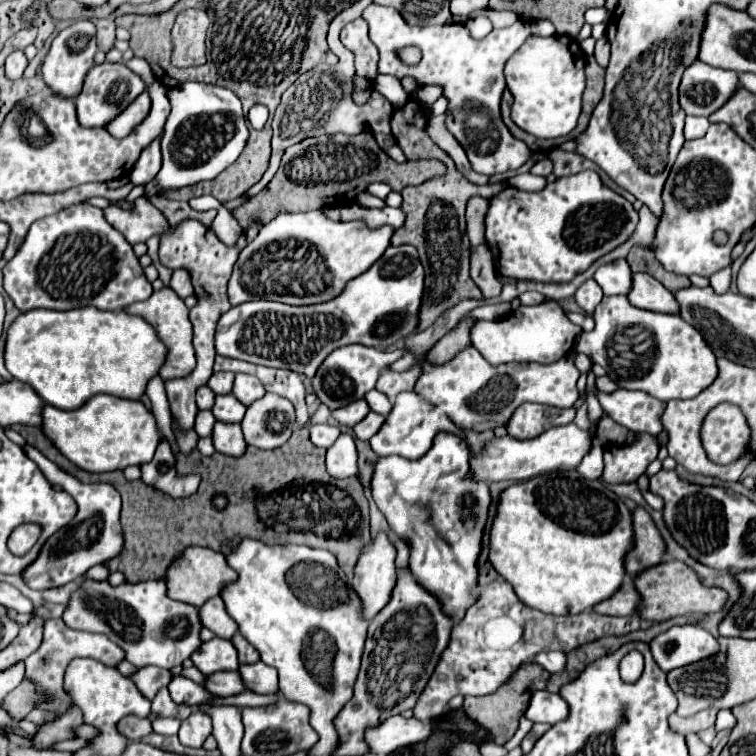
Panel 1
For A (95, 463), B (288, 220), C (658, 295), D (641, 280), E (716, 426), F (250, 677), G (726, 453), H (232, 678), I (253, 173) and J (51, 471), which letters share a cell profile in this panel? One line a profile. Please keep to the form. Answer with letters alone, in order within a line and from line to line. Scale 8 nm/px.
A
B
C D
E G
F
H
I
J

